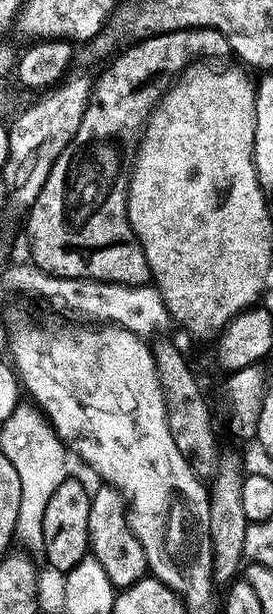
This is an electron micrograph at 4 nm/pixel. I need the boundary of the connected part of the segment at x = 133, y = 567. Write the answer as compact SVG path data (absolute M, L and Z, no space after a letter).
M100 486L97 492L91 493L90 502L90 526L88 527L88 547L90 555L98 560L99 565L106 570L106 576L116 590L128 588L134 582L138 582L148 572L146 554L142 550L142 542L134 534L134 530L128 521L128 510L124 495L116 488Z

